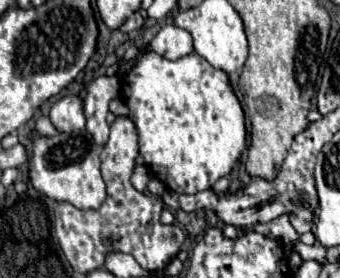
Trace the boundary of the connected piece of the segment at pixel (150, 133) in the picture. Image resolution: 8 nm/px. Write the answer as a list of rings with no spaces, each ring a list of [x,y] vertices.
[[[145,52],[141,54],[141,58],[137,60],[137,64],[131,68],[129,74],[125,74],[123,78],[123,84],[121,84],[121,100],[127,104],[129,108],[129,118],[135,122],[135,128],[137,128],[137,134],[139,134],[139,152],[141,156],[145,158],[145,164],[151,168],[151,172],[155,174],[157,180],[161,180],[169,190],[177,192],[177,194],[197,194],[201,190],[209,190],[221,176],[229,174],[233,164],[239,160],[241,152],[245,150],[245,138],[247,138],[247,132],[245,132],[245,116],[243,116],[243,108],[237,100],[237,96],[233,94],[233,88],[229,84],[229,78],[223,70],[217,70],[213,68],[205,58],[201,58],[199,54],[187,54],[179,60],[165,60],[161,58],[159,54],[155,52]]]

